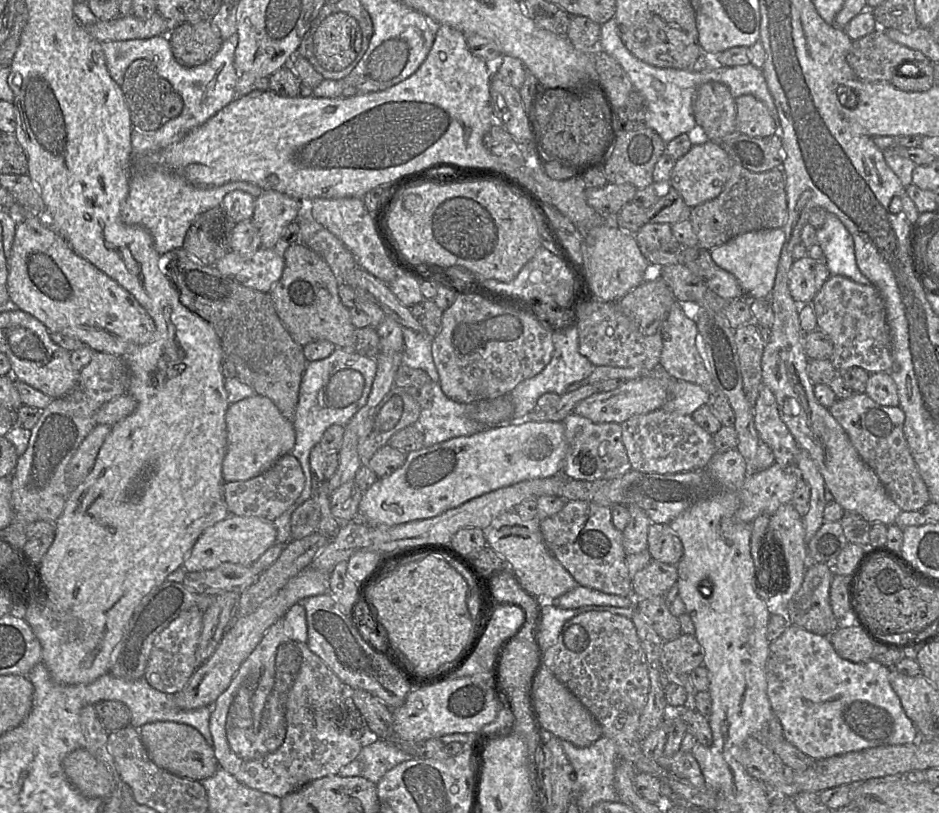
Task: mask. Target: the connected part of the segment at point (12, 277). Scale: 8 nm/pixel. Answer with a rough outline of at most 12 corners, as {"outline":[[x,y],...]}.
{"outline":[[36,216],[17,221],[9,300],[125,356],[155,338],[138,300]]}

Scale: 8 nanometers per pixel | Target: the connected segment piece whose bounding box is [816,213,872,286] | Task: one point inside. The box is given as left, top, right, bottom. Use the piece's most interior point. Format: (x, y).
(837, 244)

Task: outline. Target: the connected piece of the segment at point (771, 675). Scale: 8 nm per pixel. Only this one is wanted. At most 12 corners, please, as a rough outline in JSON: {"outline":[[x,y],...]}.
{"outline":[[790,625],[767,695],[813,760],[919,739],[890,669]]}

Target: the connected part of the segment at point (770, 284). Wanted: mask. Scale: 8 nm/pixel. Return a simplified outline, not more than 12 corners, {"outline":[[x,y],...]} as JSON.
{"outline":[[782,228],[740,234],[710,250],[748,299],[768,298]]}

